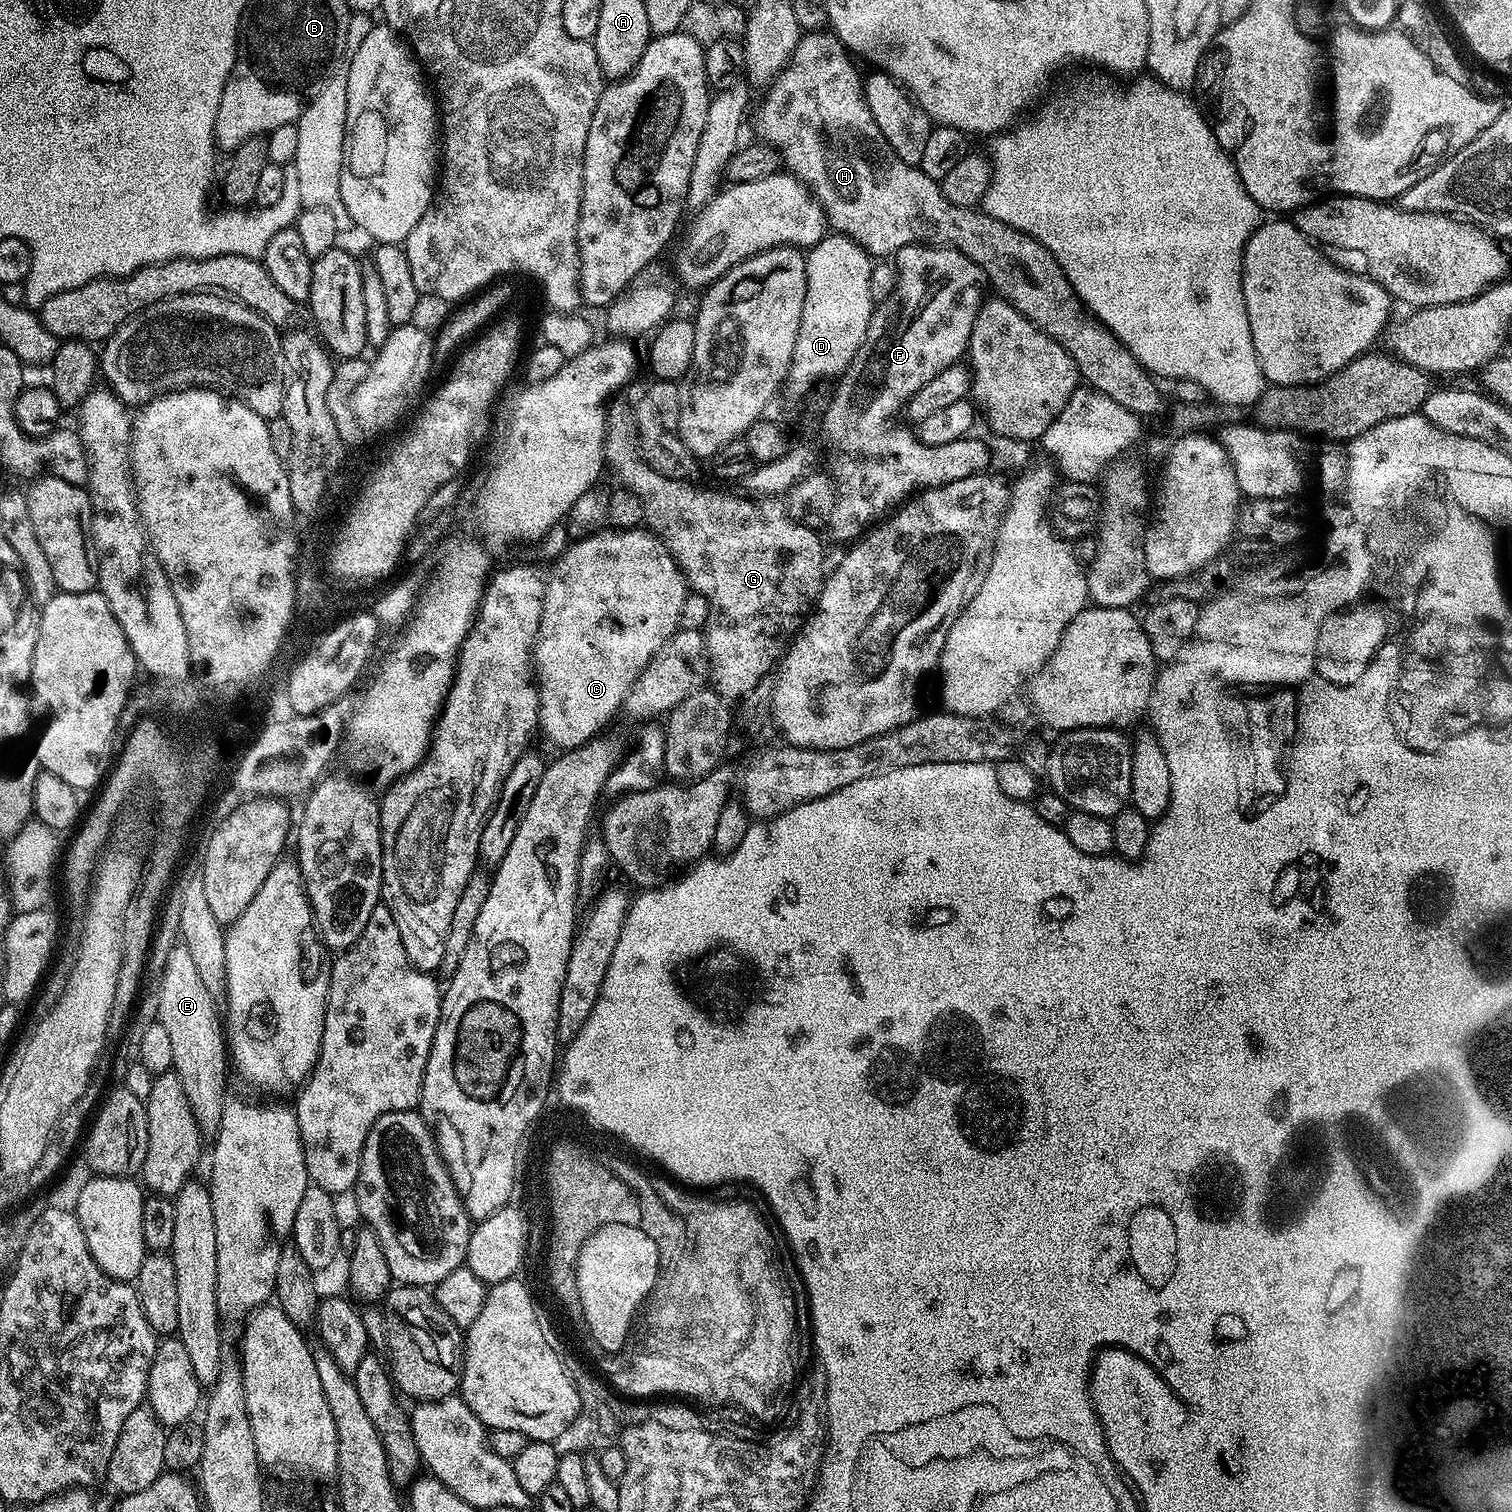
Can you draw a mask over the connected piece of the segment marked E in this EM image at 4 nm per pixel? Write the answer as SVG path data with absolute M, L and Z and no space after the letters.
M180 942L176 948L168 952L164 960L164 969L160 972L160 989L156 992L156 1016L155 1019L166 1026L170 1043L174 1050L174 1062L171 1071L178 1074L182 1082L182 1090L186 1090L186 1098L190 1102L190 1108L196 1121L199 1122L201 1131L206 1134L214 1134L220 1128L222 1118L222 1106L226 1099L224 1091L228 1088L228 1068L230 1072L230 1056L226 1051L226 1032L222 1027L222 1020L216 1017L218 1001L206 990L206 985L200 979L198 970L190 958L190 950Z

